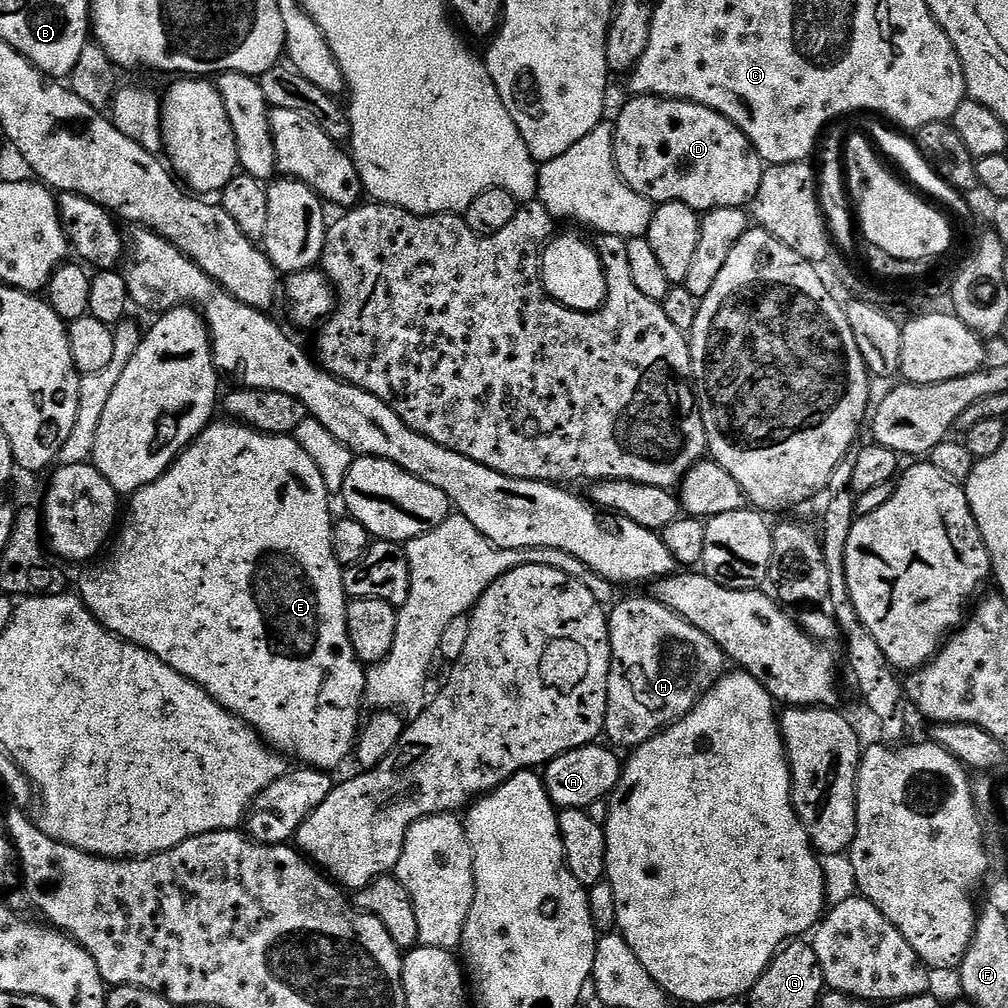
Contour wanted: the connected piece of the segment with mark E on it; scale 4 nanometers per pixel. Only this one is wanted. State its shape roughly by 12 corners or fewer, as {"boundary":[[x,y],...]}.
{"boundary":[[209,424],[78,595],[301,765],[366,665],[295,438]]}

